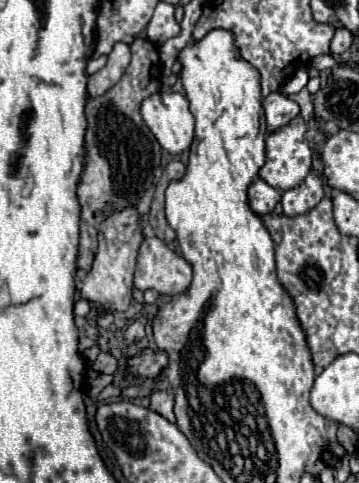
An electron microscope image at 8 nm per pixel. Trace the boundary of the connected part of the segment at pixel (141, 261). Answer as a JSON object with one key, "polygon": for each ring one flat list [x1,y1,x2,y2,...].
{"polygon":[[159,238,143,240,141,254,137,258,137,268,135,268,135,288,139,288,139,290,151,288,165,296,177,296,177,294,185,294,189,290,191,280,193,280,193,268,183,256,179,256,177,252,167,248,167,244]]}

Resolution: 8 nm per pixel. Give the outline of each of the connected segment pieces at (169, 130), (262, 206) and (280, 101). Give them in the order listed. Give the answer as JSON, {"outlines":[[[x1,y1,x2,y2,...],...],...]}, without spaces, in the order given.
{"outlines":[[[155,92,143,100,141,116,145,126,167,152,179,154,191,146,193,114,185,94]],[[257,178,249,188,249,204,255,214,263,216,275,210,275,206,281,202,281,192,271,188,267,182]],[[271,92,263,98,263,110,267,118,267,130,277,130,299,116,299,104,281,92]]]}

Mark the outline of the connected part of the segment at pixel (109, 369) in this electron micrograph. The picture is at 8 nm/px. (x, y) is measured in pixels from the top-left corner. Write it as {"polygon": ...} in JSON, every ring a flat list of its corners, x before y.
{"polygon":[[99,354,95,362,91,362,91,368,99,374,115,374,117,370,117,360,109,354]]}

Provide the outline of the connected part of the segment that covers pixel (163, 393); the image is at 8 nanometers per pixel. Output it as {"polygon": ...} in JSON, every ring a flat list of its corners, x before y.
{"polygon":[[155,390,155,392,149,396,149,400,151,400,151,410,159,412,159,414,161,414,163,418,167,418,171,424,177,422,175,412,173,412,173,402,175,402,175,398,173,398,171,392,167,392,167,390]]}

